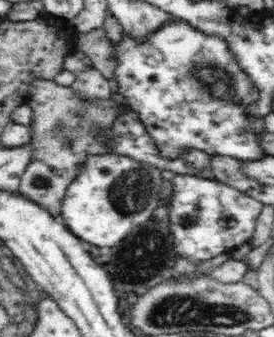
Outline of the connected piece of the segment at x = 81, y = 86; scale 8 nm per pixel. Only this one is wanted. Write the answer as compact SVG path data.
M95 67L76 76L75 83L70 87L81 99L93 101L116 97L113 82L103 77Z

